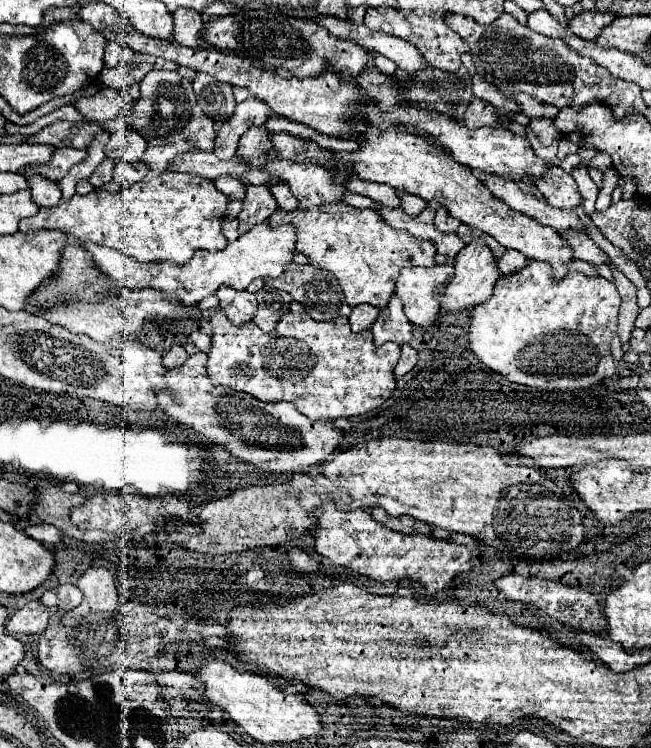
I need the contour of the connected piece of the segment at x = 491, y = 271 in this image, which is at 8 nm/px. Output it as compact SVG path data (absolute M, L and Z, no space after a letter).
M468 242L458 256L454 258L454 278L444 284L444 292L438 292L436 298L440 302L440 312L464 312L476 304L482 304L490 294L498 280L496 260L490 248L484 242Z

